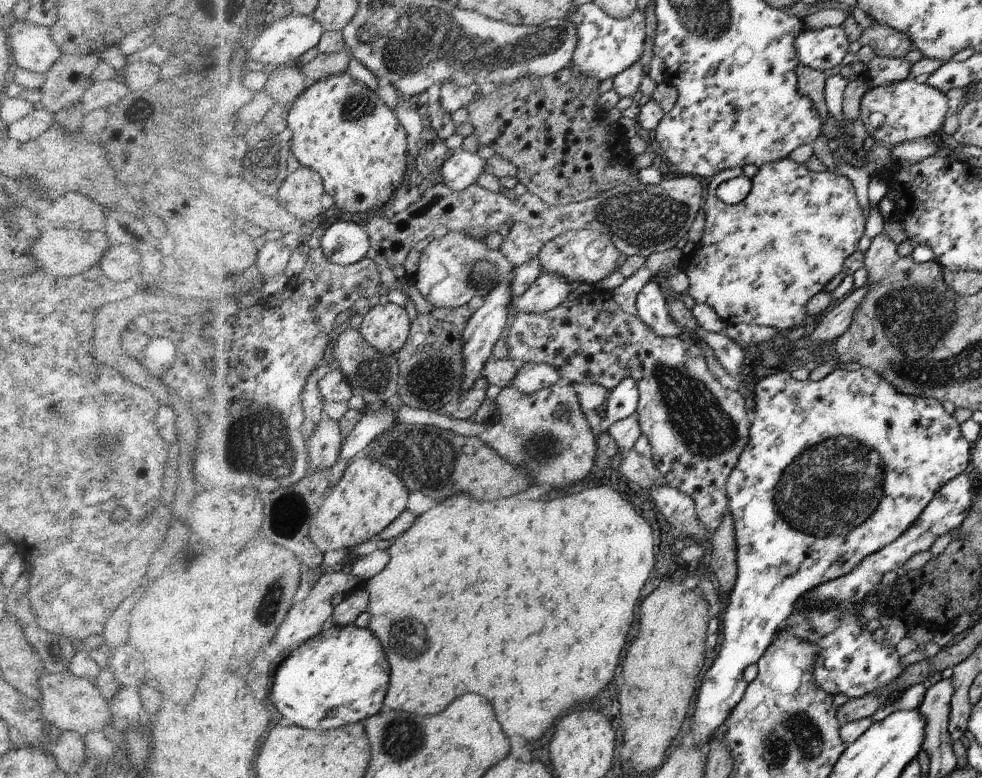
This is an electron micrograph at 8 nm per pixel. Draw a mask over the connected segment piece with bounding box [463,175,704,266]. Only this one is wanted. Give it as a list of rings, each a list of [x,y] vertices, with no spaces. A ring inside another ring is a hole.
[[[690,175],[680,176],[680,178],[664,178],[657,185],[645,185],[639,182],[637,185],[627,186],[622,183],[618,188],[608,189],[608,192],[604,191],[604,194],[600,193],[600,196],[592,197],[592,200],[554,207],[547,205],[541,199],[541,196],[533,195],[530,192],[523,194],[516,200],[512,200],[502,193],[493,193],[476,183],[468,186],[463,191],[464,230],[480,227],[485,230],[493,229],[496,231],[504,222],[512,224],[507,237],[503,239],[500,251],[514,266],[524,264],[527,260],[538,257],[540,249],[554,237],[580,229],[598,231],[611,237],[615,247],[626,257],[633,254],[647,257],[653,252],[670,250],[670,248],[675,248],[676,243],[686,238],[692,222],[694,222],[694,218],[696,218],[696,214],[700,210],[700,202],[702,202],[702,196],[704,196],[704,188],[700,183],[700,178]]]

